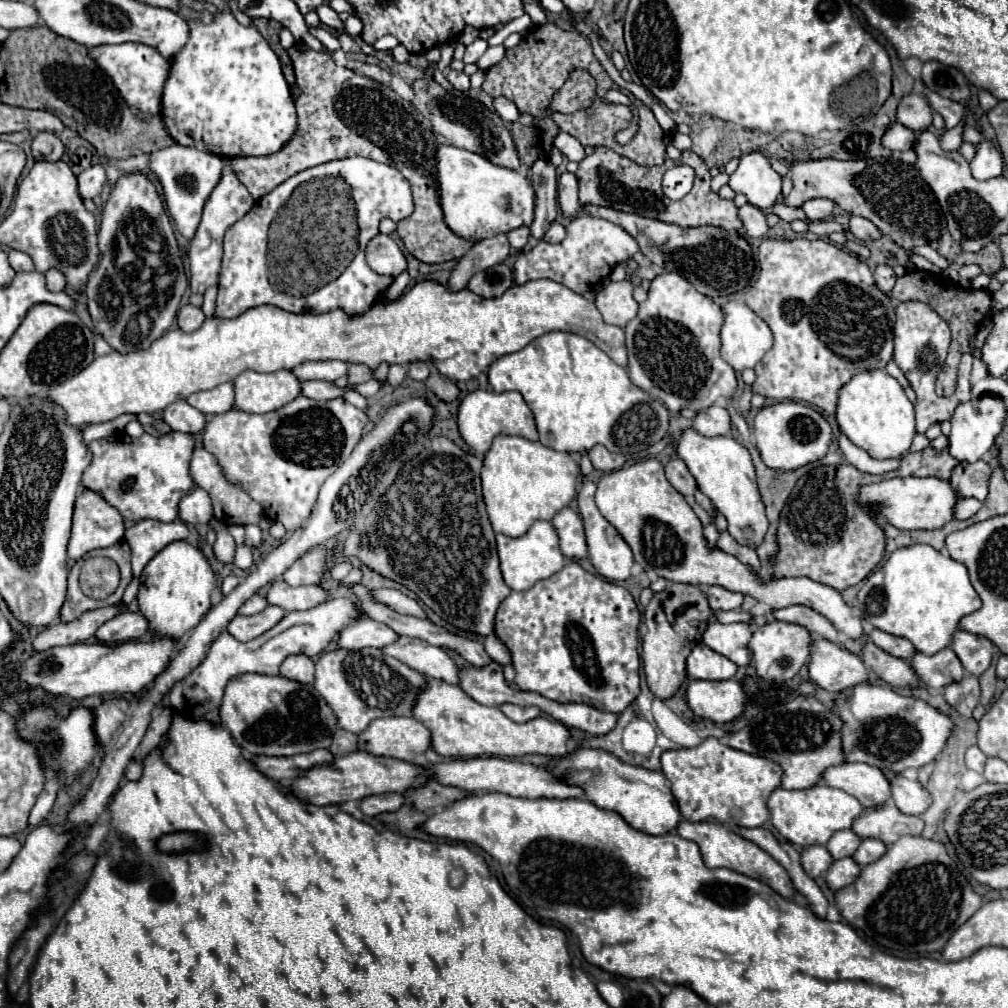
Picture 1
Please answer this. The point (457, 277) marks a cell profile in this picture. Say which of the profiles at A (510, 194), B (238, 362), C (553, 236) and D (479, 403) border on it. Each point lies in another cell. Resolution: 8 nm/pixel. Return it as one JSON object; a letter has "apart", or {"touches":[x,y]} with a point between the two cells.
{"A":{"touches":[491,236]},"B":{"touches":[454,291]},"C":"apart","D":"apart"}

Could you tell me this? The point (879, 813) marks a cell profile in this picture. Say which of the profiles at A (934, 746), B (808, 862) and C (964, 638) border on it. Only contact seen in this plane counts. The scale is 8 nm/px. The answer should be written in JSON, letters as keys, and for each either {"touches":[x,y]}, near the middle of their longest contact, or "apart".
{"A":"apart","B":"apart","C":"apart"}

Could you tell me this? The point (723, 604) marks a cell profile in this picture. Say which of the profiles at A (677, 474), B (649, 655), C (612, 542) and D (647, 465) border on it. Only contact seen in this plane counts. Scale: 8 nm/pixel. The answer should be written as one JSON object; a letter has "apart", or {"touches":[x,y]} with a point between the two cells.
{"A":"apart","B":{"touches":[707,600]},"C":"apart","D":{"touches":[726,589]}}

